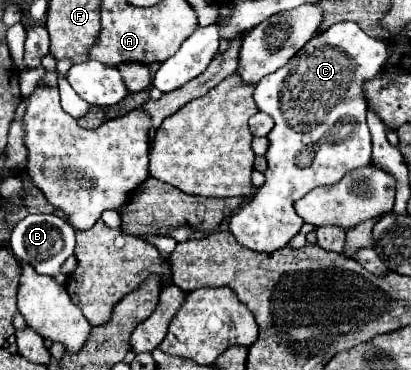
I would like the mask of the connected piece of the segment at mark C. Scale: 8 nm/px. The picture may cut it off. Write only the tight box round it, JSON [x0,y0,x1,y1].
[230,22,388,252]

